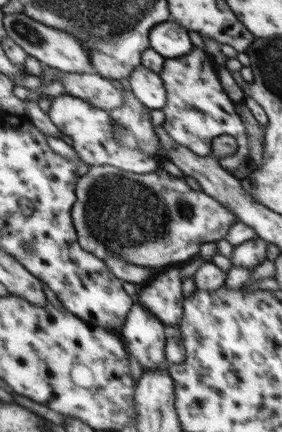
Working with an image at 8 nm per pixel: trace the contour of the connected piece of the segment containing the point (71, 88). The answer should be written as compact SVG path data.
M57 71L56 80L63 83L66 93L87 101L95 107L111 111L121 107L126 97L112 81L100 77L98 74L65 73Z

